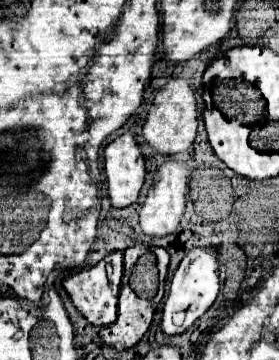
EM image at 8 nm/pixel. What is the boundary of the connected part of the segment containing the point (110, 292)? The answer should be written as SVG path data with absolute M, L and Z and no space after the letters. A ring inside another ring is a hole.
M112 251L94 267L68 275L64 279L64 289L70 295L74 307L88 319L88 323L104 327L104 325L110 325L112 321L116 321L116 301L118 301L122 277L124 277L124 253Z

